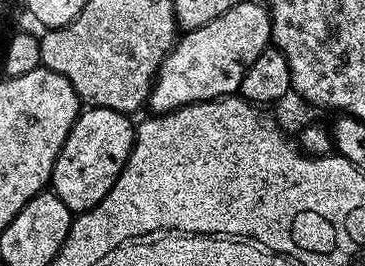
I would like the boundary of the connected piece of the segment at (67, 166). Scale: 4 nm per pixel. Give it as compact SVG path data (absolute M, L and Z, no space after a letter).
M89 106L73 123L69 137L57 155L51 181L51 191L68 206L70 212L80 214L94 208L115 186L133 149L135 124L129 120L132 119L126 113Z

